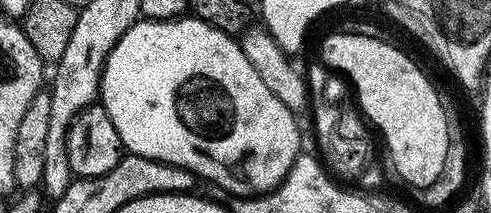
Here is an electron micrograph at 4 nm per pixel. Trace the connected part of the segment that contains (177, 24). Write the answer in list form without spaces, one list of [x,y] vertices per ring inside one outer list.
[[[195,17],[143,18],[131,25],[106,58],[100,102],[129,154],[188,169],[199,180],[207,179],[231,191],[234,197],[264,195],[274,190],[286,179],[300,154],[302,135],[294,120],[295,112],[289,111],[284,101],[260,81],[260,73],[244,57],[237,38]]]

